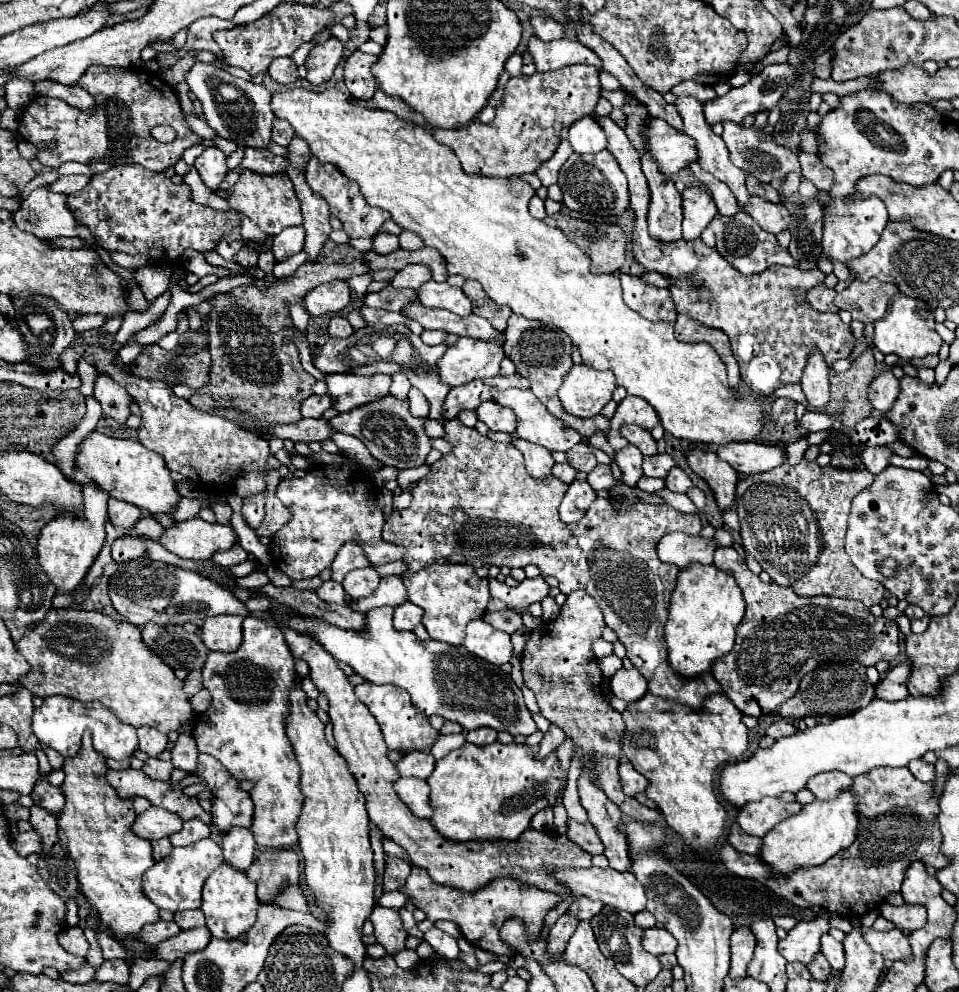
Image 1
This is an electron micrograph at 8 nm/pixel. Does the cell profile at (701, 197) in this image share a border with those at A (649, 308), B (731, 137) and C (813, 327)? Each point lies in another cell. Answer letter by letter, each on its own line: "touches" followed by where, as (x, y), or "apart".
A: apart
B: apart
C: touches (691, 239)

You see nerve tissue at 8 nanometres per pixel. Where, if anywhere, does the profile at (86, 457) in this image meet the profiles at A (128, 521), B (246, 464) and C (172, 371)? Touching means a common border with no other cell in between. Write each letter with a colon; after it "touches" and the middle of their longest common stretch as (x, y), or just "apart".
A: touches (128, 503)
B: touches (156, 453)
C: apart

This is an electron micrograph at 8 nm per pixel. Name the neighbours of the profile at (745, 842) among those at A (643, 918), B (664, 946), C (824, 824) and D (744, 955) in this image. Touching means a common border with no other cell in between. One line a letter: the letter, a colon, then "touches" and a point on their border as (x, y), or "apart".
A: apart
B: apart
C: touches (760, 846)
D: apart

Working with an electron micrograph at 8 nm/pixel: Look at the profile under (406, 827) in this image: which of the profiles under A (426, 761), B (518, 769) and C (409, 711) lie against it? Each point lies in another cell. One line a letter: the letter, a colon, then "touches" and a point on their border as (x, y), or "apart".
A: touches (397, 770)
B: touches (476, 840)
C: touches (372, 715)

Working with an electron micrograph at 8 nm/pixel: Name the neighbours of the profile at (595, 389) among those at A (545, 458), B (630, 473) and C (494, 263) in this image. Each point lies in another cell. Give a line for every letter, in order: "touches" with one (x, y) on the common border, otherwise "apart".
A: apart
B: apart
C: touches (602, 370)

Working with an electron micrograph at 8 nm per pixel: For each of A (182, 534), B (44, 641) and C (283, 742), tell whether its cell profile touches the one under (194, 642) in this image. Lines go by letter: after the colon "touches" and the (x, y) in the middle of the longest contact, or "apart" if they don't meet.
A: apart
B: touches (153, 651)
C: touches (206, 660)

